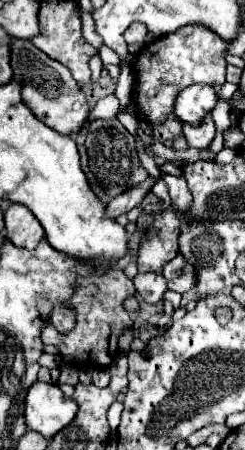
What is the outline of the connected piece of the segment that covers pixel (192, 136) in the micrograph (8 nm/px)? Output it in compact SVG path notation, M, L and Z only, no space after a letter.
M208 113L200 125L184 125L182 133L188 141L188 145L208 145L214 139L216 125L212 121L212 113Z

